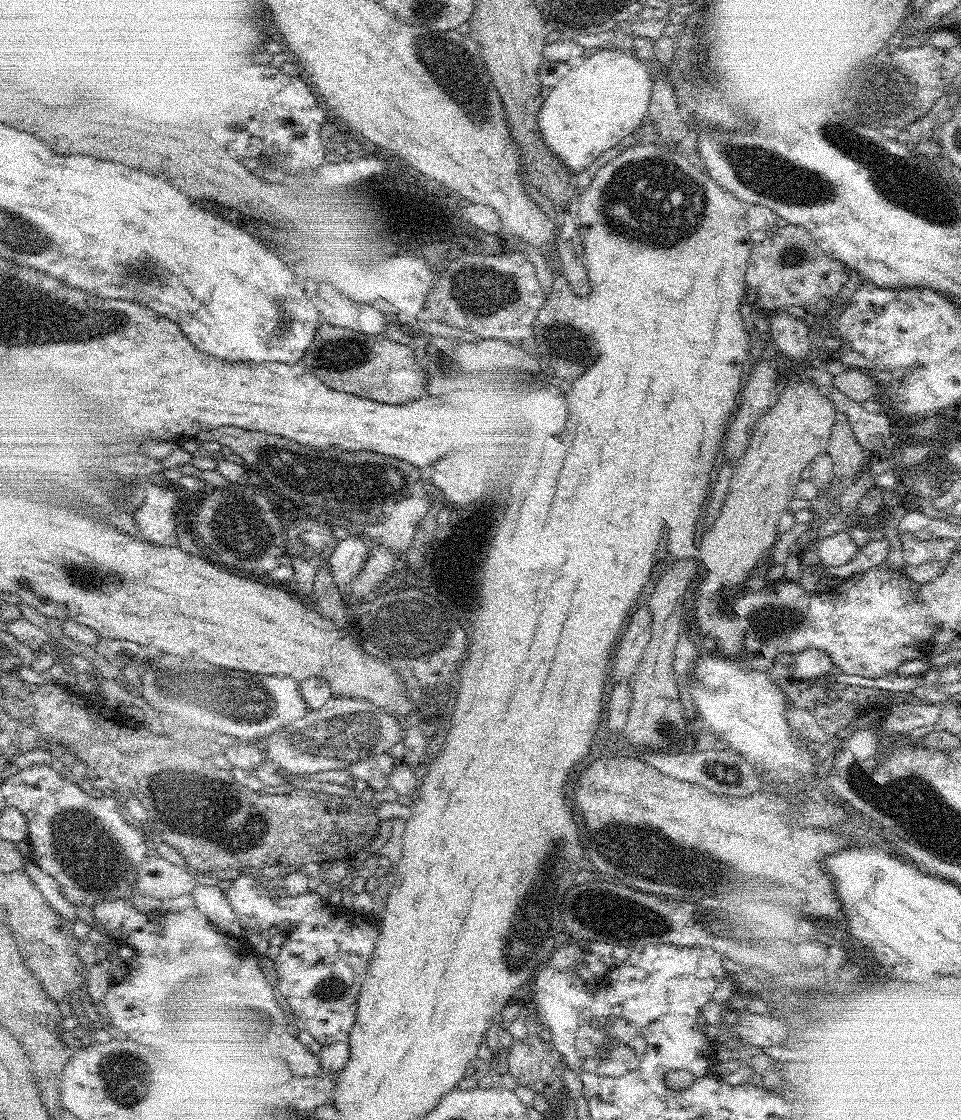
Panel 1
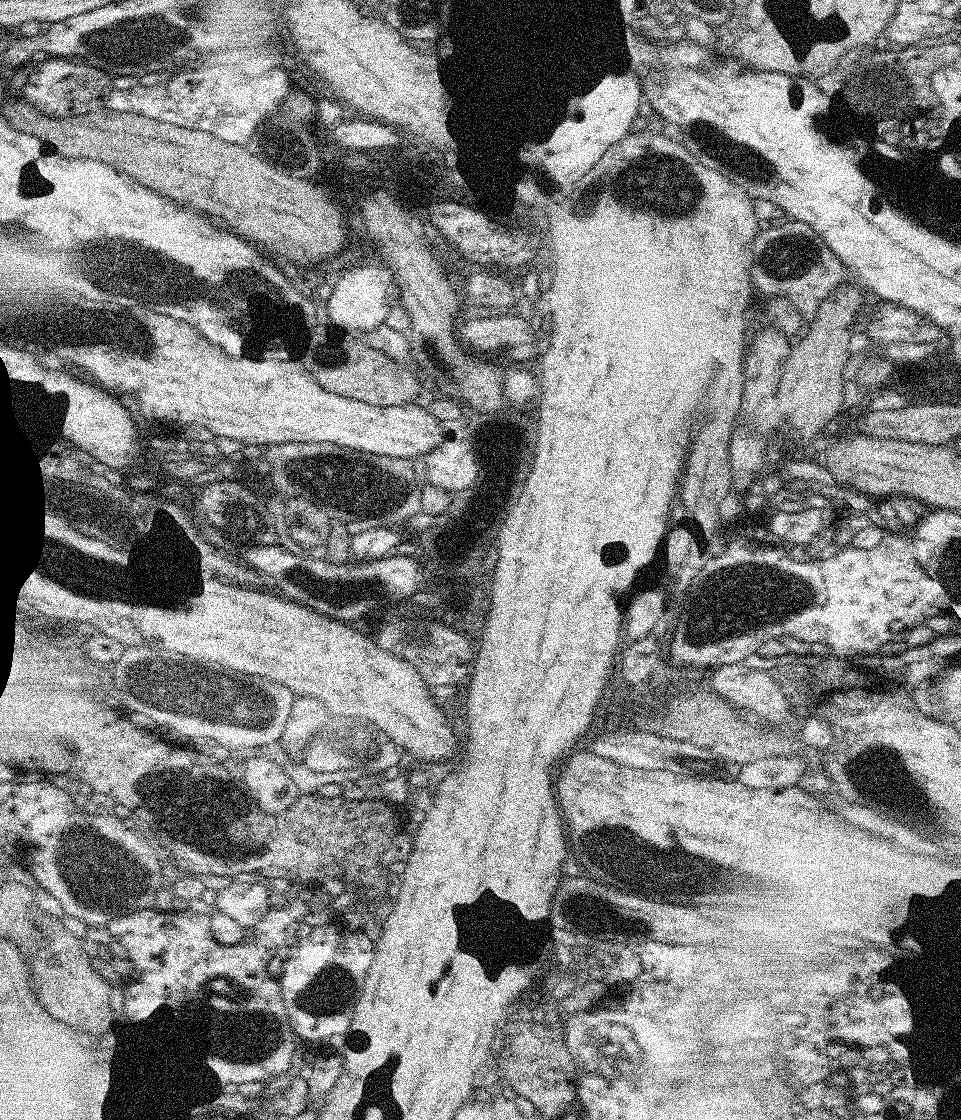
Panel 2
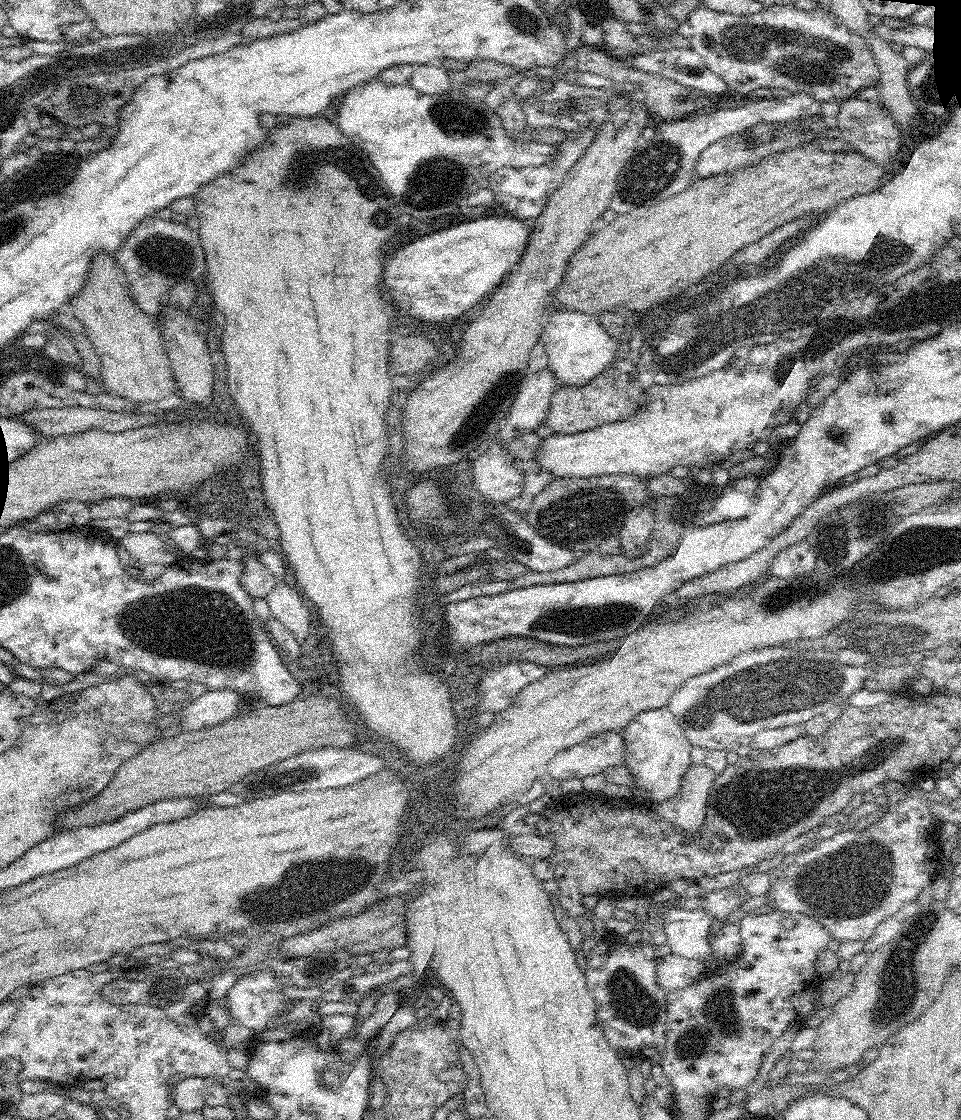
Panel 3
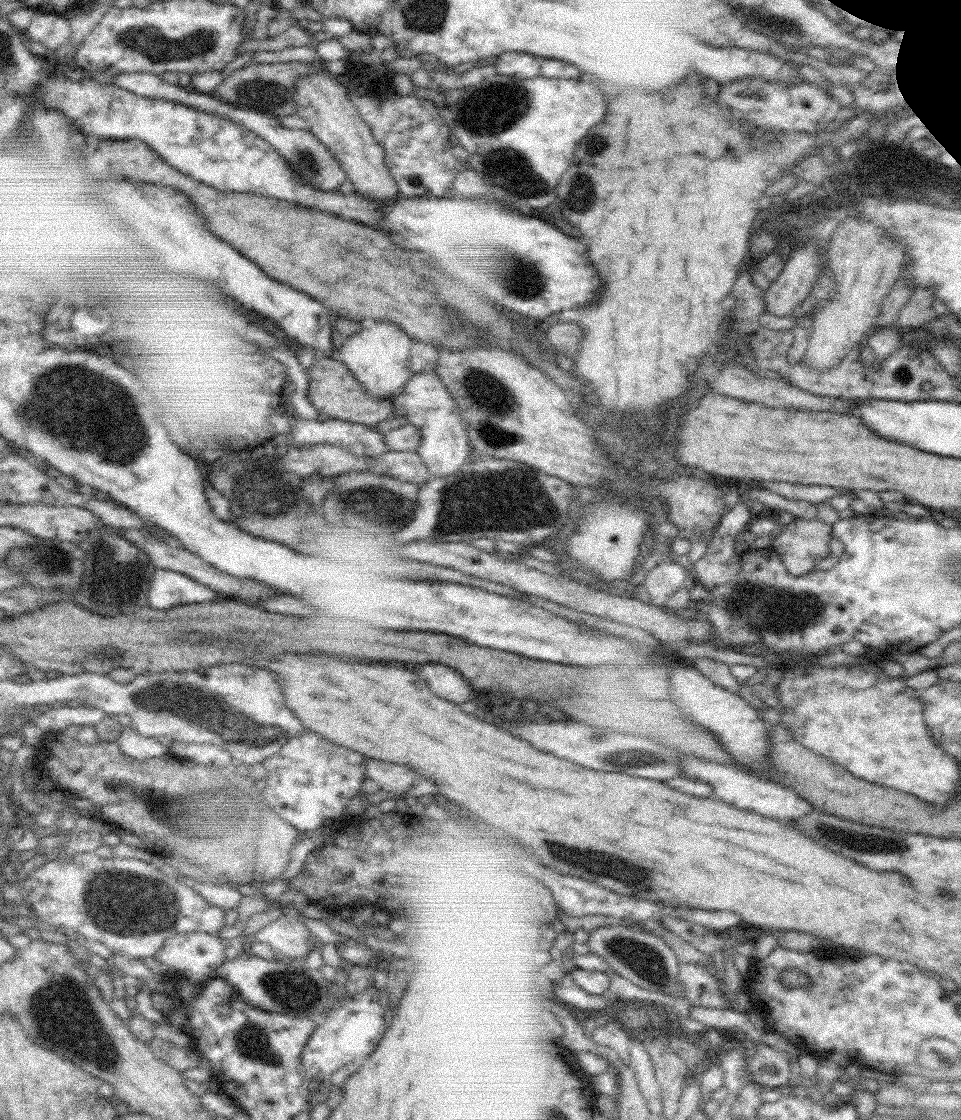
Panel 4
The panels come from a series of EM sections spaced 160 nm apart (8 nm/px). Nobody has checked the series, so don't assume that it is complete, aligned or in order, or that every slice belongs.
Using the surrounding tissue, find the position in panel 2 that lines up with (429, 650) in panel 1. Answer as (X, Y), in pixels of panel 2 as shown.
(431, 652)

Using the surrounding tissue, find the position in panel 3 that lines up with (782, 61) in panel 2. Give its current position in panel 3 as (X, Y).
(182, 63)

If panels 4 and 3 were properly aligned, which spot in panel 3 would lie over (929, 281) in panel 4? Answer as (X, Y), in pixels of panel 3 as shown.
(23, 295)

